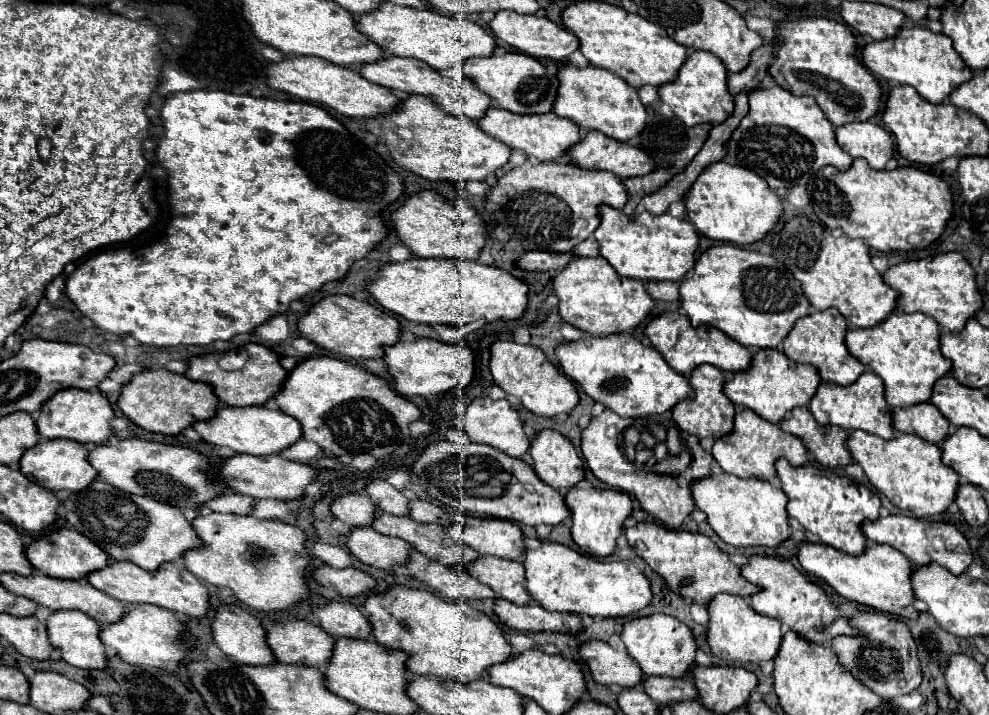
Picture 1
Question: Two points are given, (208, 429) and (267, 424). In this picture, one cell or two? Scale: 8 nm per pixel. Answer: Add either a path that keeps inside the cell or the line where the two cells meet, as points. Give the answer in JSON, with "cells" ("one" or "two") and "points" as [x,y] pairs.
{"cells":"one","points":[[240,416],[267,419]]}

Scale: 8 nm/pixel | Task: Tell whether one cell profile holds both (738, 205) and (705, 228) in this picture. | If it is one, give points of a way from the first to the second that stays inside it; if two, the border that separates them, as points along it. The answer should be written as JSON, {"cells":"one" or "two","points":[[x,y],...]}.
{"cells":"one","points":[[719,220],[713,213]]}

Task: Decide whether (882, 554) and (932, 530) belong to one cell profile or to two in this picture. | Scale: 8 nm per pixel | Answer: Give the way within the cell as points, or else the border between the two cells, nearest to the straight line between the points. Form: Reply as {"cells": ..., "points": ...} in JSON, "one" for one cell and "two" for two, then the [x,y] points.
{"cells":"two","points":[[868,543],[888,544],[889,546],[894,547],[894,549],[900,551],[900,553],[904,555],[904,557],[908,559],[908,561],[914,567]]}

